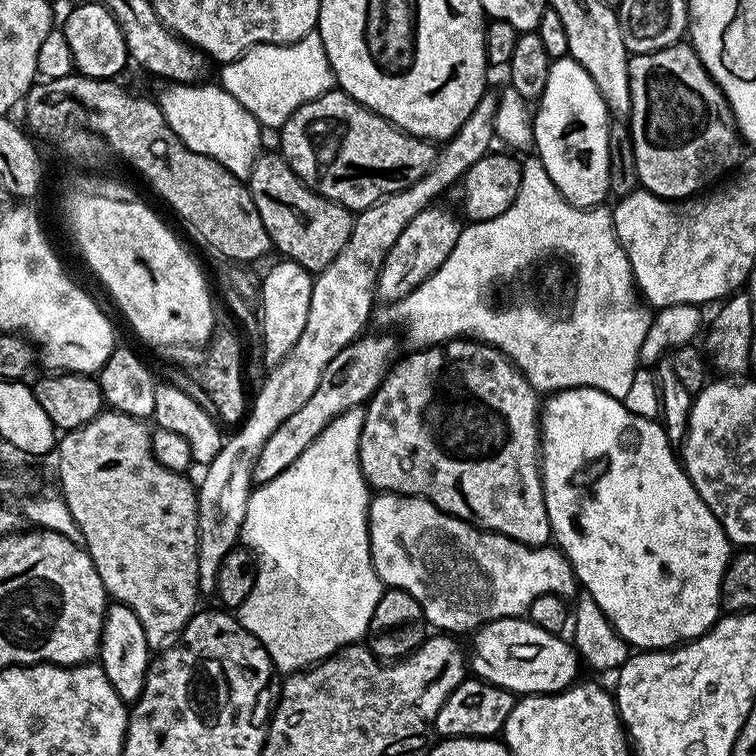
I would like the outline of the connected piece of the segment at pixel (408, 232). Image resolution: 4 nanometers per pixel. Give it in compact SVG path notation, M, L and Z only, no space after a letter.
M429 206L414 214L414 218L406 222L406 230L398 234L398 242L390 246L376 279L376 296L379 299L391 302L410 294L410 290L426 282L426 278L430 278L430 274L434 274L434 270L438 270L442 262L446 262L450 250L454 250L454 242L458 242L462 220L457 213L456 217L450 209L440 207Z

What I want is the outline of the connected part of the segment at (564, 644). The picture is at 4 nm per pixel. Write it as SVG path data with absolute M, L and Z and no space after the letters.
M519 616L489 620L471 633L472 645L466 648L466 664L473 677L485 680L513 694L551 694L577 683L576 671L582 660L563 635L547 632Z

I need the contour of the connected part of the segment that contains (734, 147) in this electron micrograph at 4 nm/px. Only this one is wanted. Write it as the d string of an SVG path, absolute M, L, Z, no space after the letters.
M681 42L662 50L635 53L629 59L628 73L632 99L630 131L638 166L639 187L643 191L653 192L663 200L686 200L715 185L723 172L731 173L741 163L746 148L736 128L732 108L691 43Z

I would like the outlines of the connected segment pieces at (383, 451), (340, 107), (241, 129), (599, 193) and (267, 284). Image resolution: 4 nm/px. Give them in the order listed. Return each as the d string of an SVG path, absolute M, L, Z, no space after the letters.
M461 338L458 340L450 340L446 344L438 344L435 348L422 348L411 353L413 356L408 356L404 361L393 363L384 381L380 383L376 393L372 395L372 399L368 401L364 408L364 425L362 426L362 438L360 439L360 469L364 475L364 479L376 492L396 492L399 496L421 496L430 502L434 502L434 506L438 506L438 510L442 510L451 516L462 518L467 524L472 524L475 528L485 528L487 532L497 532L511 540L517 540L523 544L529 544L531 548L538 548L547 545L553 539L552 527L550 526L550 518L546 510L546 502L544 501L544 482L542 479L542 457L540 454L540 413L542 411L541 401L538 399L538 393L524 373L497 348L493 348L491 344L482 344L478 340L471 338Z
M333 90L298 106L290 118L278 130L280 145L278 151L284 160L298 174L298 178L307 188L312 188L319 196L342 205L353 214L359 214L365 208L374 206L385 196L401 192L410 187L418 178L422 178L436 161L438 151L435 143L421 140L383 120L376 112L372 112L364 104L359 104L343 90Z
M193 82L190 84L169 83L168 88L161 96L158 103L170 130L182 138L182 142L190 150L198 154L206 154L214 158L230 174L247 178L252 173L252 167L257 156L261 155L260 135L262 129L260 123L219 83L204 84L205 82Z
M565 58L553 60L550 66L550 78L546 78L546 90L542 98L535 105L534 119L532 121L532 138L534 141L534 152L537 152L538 163L546 166L546 174L558 186L558 190L572 204L579 208L594 208L601 203L603 196L609 195L608 171L608 126L610 113L604 104L602 94L598 94L598 86L582 70L582 66L576 60Z
M287 258L277 259L277 264L269 270L268 273L263 273L260 281L260 303L258 305L258 320L260 316L260 332L264 335L264 360L268 366L275 366L284 361L286 356L290 354L290 350L294 350L294 342L298 342L298 338L302 338L302 330L306 330L306 314L310 314L310 294L312 293L312 282L314 279L313 273L306 271L301 264L289 260Z

